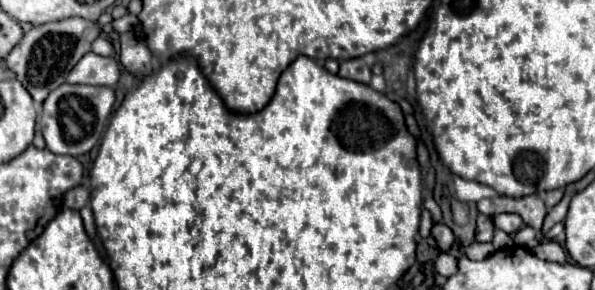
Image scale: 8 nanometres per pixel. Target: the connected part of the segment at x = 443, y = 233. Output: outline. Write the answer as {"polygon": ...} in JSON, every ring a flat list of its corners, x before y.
{"polygon":[[438,222,438,224,432,226,432,236,436,238,438,248,440,248,442,252,448,252,450,246,454,244,454,234,452,234,452,230,450,230,444,222]]}

